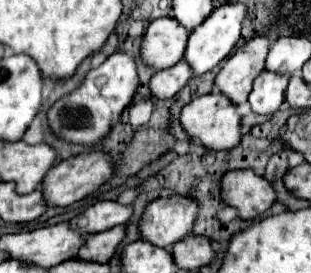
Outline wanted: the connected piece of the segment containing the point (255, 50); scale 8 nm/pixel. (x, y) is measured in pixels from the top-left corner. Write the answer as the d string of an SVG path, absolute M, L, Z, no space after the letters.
M252 38L226 58L226 64L216 74L214 84L232 100L232 104L242 104L248 100L254 78L264 70L268 50L270 42L266 38Z

